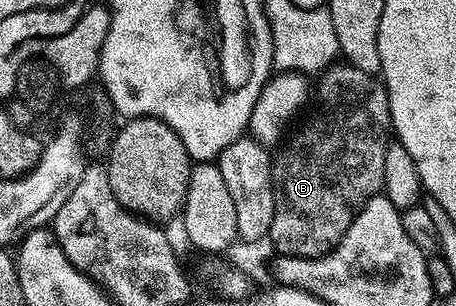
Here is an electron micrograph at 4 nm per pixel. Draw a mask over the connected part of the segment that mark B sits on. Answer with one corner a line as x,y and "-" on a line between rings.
335,62
321,73
319,84
316,84
316,100
318,96
318,117
311,124
302,128
302,133
283,150
279,156
275,155
272,160
272,171
274,174
274,217
270,227
269,243
274,243
274,252
279,256
299,256
300,258
316,258
326,256
340,241
352,226
354,216
368,203
373,196
379,195
385,186
384,182
384,154
387,146
392,143
392,125
390,123
390,103
386,86
378,76
370,76
364,70
356,70
351,64

